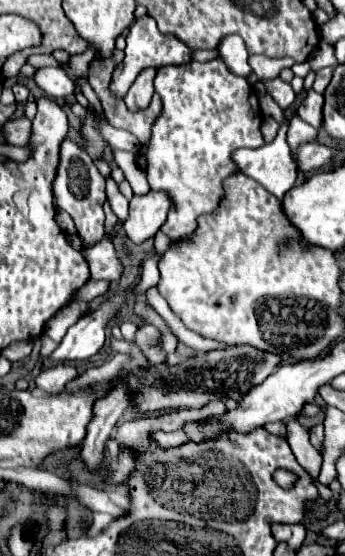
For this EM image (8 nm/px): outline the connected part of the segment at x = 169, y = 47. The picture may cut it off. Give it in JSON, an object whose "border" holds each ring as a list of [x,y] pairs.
{"border":[[[142,16],[138,18],[130,28],[128,28],[128,34],[126,34],[126,50],[124,50],[126,58],[120,66],[116,66],[114,74],[112,74],[112,90],[116,92],[116,96],[124,98],[126,96],[126,90],[130,88],[130,84],[134,82],[136,74],[140,74],[140,70],[152,66],[152,68],[160,68],[160,66],[166,66],[166,64],[180,64],[180,62],[188,62],[190,60],[190,48],[180,42],[176,36],[172,34],[162,34],[158,28],[156,28],[156,22],[150,18],[150,16]]]}

